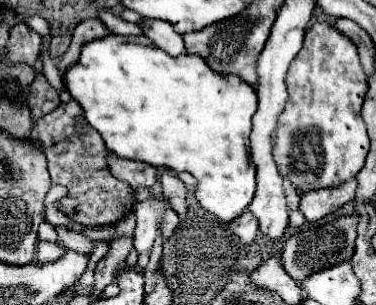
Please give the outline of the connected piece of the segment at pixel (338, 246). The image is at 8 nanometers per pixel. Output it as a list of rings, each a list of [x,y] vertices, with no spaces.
[[[356,215],[340,217],[338,221],[322,227],[312,227],[304,233],[292,235],[282,249],[282,267],[294,281],[302,281],[306,275],[316,273],[320,269],[332,267],[342,261],[350,261],[354,255],[354,239],[356,239]]]

